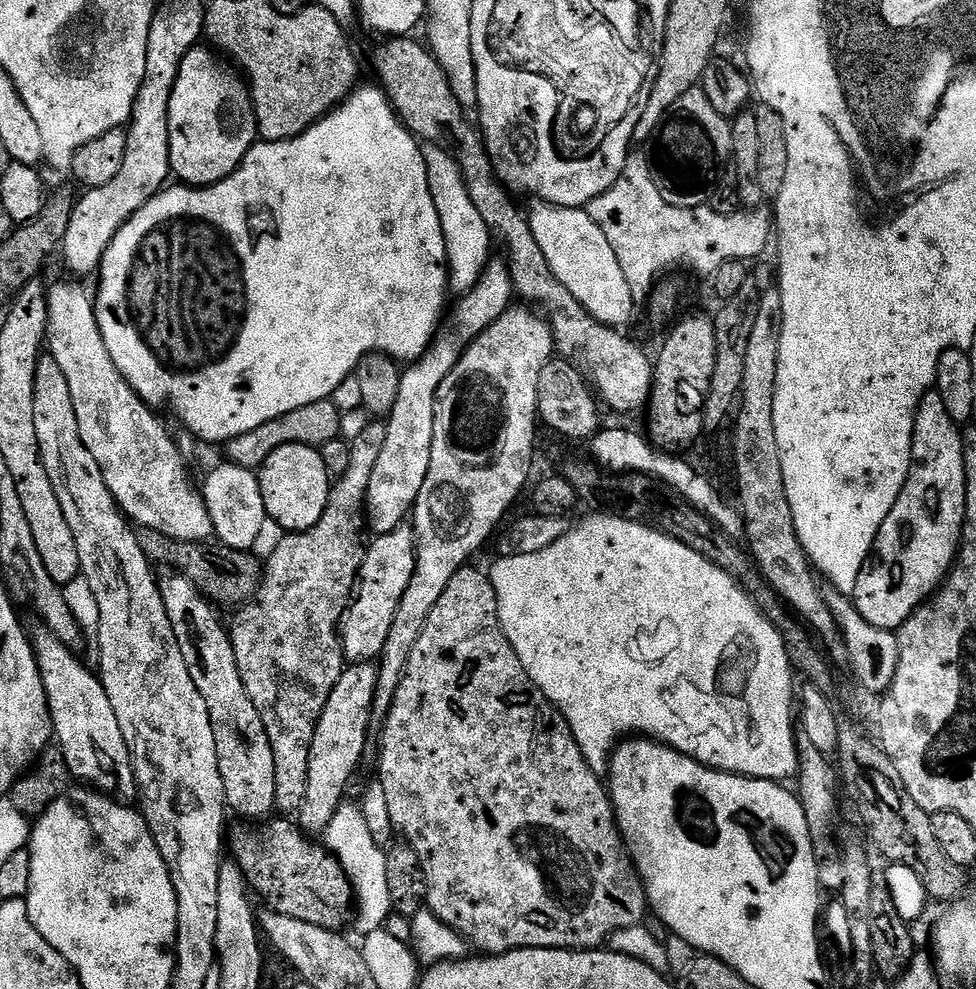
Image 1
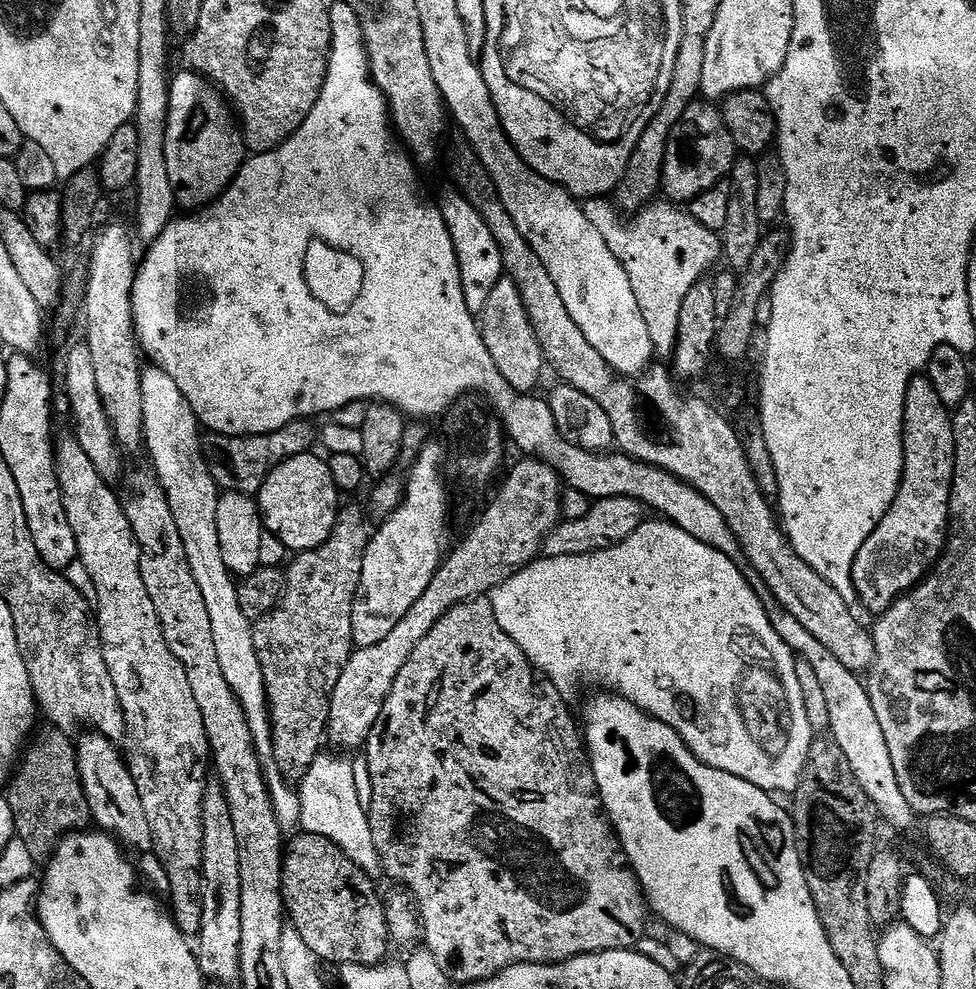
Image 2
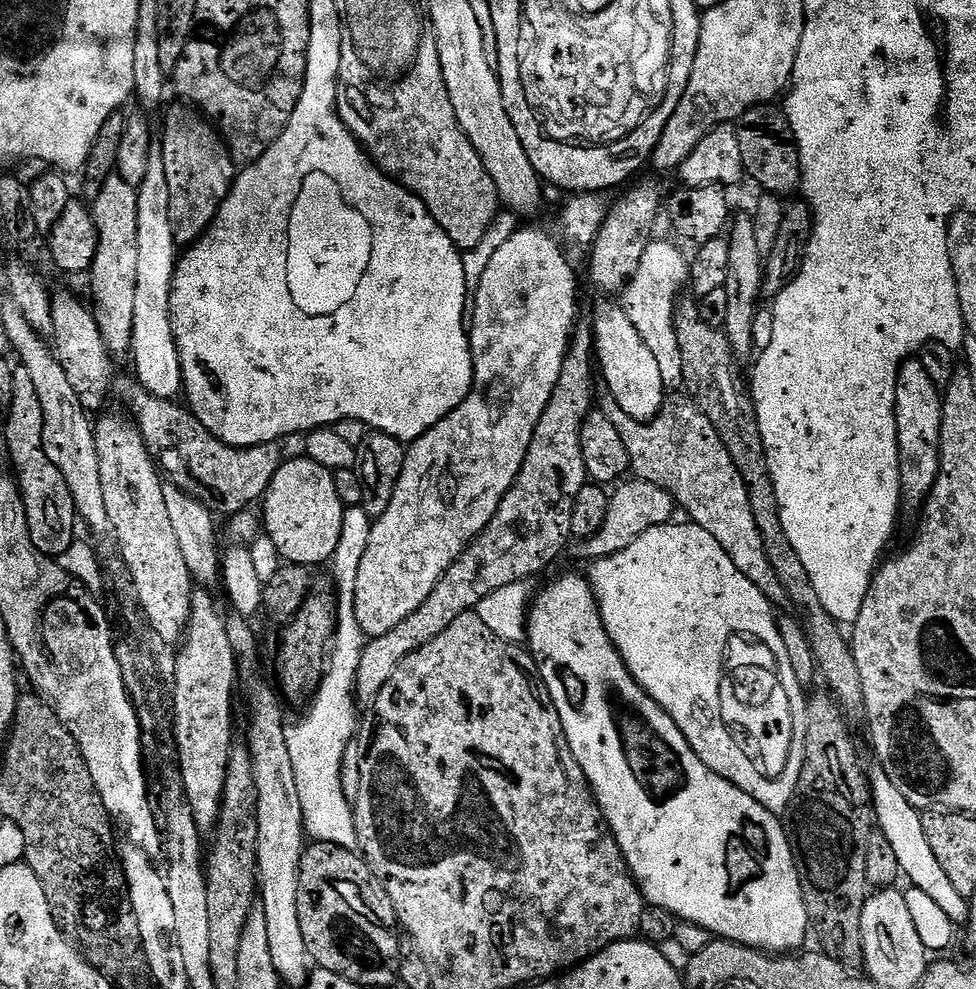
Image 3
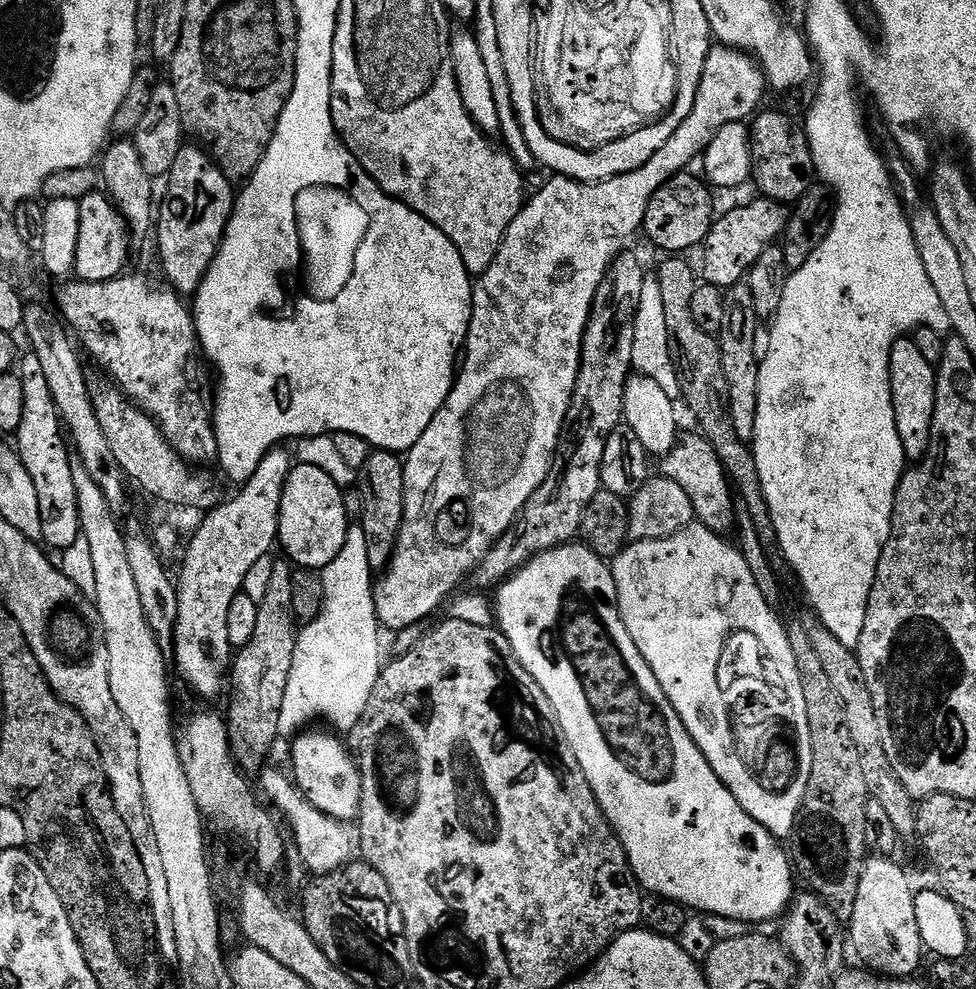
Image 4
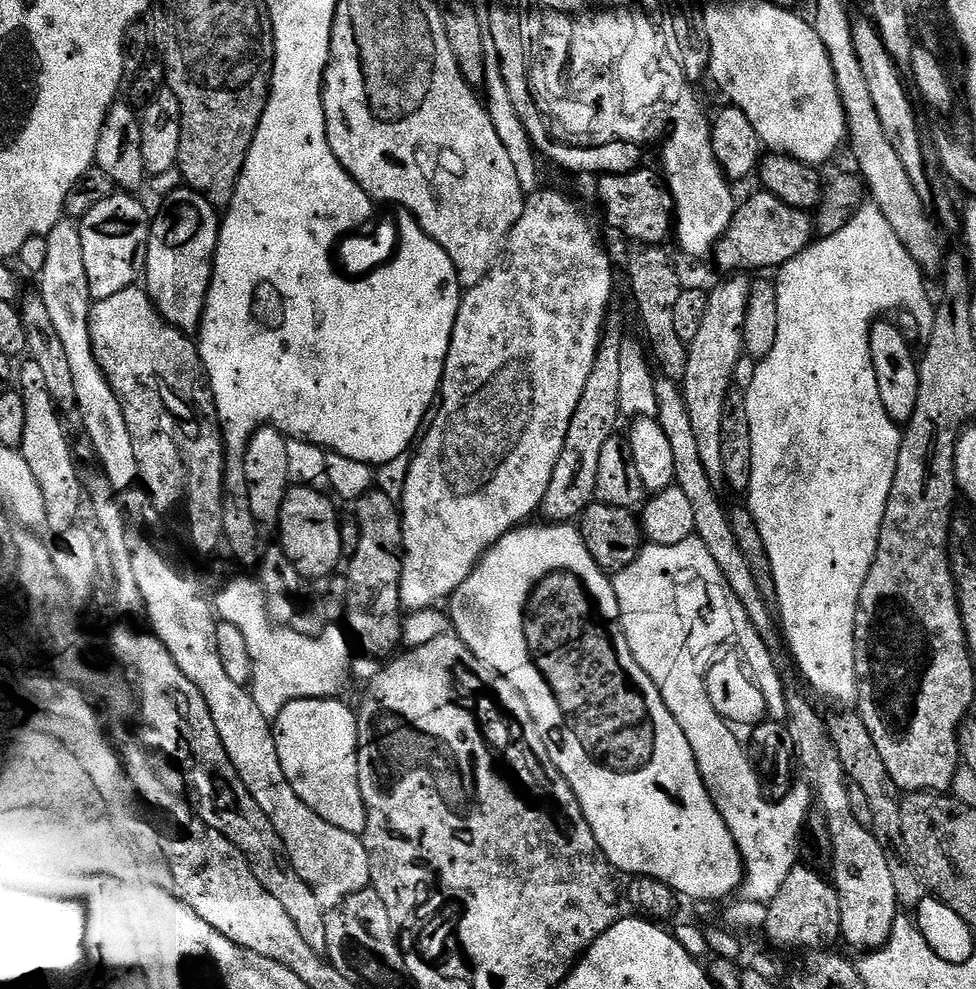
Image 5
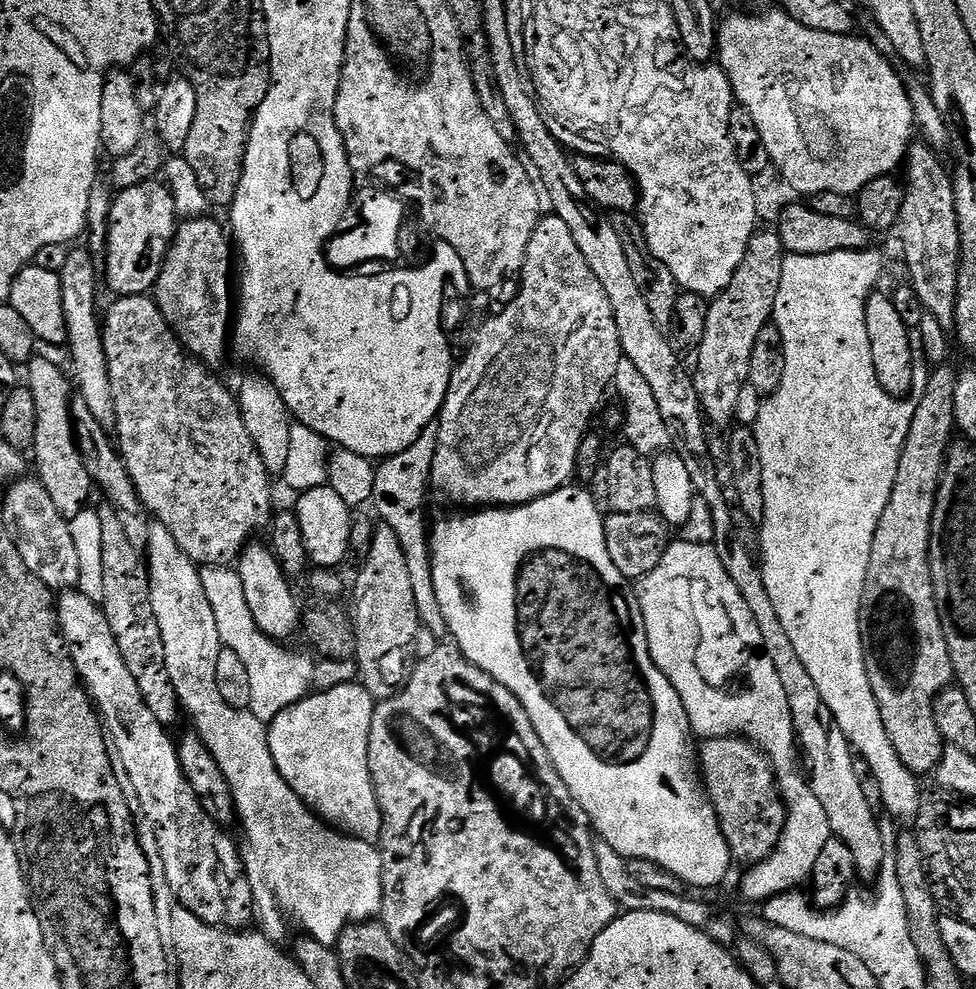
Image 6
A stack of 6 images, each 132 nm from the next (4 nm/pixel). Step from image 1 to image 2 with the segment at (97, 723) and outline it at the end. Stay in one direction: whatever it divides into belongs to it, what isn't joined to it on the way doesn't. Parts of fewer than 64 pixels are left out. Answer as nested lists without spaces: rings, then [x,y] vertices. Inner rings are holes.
[[[95,730],[84,735],[79,737],[81,740],[78,740],[76,744],[76,761],[95,827],[99,831],[107,832],[109,836],[113,836],[120,843],[125,853],[134,857],[134,863],[141,877],[157,893],[167,893],[166,870],[156,856],[156,847],[150,834],[150,822],[146,819],[146,810],[142,806],[142,798],[138,798],[138,786],[132,777],[129,761],[125,757],[124,760],[120,757],[120,752],[116,749],[119,748],[117,741],[106,738]]]

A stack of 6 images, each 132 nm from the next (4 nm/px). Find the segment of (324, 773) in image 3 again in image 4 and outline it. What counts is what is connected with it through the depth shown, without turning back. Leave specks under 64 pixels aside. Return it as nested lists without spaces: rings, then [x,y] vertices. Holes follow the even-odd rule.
[[[359,524],[349,525],[346,542],[343,543],[338,557],[321,569],[320,573],[323,578],[323,608],[318,618],[305,623],[297,633],[294,659],[286,682],[282,710],[279,711],[278,730],[279,737],[282,738],[295,737],[311,725],[308,723],[322,717],[339,733],[355,731],[359,727],[362,714],[366,712],[366,705],[370,702],[384,665],[382,659],[380,660],[382,630],[376,616],[374,569],[369,564],[369,543],[366,542],[363,527]]]

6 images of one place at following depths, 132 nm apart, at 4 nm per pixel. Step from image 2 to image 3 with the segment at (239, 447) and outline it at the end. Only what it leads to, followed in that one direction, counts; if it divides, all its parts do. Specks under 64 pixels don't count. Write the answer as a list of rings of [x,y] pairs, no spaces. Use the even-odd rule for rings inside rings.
[[[139,386],[133,388],[128,400],[136,411],[134,420],[149,452],[167,475],[168,472],[176,476],[179,472],[188,471],[228,514],[251,509],[255,500],[256,503],[263,501],[274,474],[278,474],[286,459],[285,453],[280,453],[279,443],[235,448],[210,434],[208,427],[187,407],[179,408],[176,400],[152,396]]]

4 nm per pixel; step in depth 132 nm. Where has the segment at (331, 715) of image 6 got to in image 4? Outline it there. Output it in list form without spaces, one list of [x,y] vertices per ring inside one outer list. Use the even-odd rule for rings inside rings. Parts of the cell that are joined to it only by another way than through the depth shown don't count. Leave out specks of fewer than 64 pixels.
[[[304,730],[291,741],[292,772],[294,781],[300,793],[313,804],[322,814],[332,820],[341,822],[355,821],[360,814],[362,802],[362,778],[357,761],[348,753],[339,735],[328,732],[310,732]]]

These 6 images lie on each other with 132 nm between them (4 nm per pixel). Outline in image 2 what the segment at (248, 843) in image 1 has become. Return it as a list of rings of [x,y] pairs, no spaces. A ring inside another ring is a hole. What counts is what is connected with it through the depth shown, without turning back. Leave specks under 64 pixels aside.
[[[304,832],[286,844],[284,854],[284,907],[287,919],[302,934],[306,946],[325,965],[382,964],[390,949],[382,892],[376,889],[371,875],[347,857],[334,842],[318,834]]]

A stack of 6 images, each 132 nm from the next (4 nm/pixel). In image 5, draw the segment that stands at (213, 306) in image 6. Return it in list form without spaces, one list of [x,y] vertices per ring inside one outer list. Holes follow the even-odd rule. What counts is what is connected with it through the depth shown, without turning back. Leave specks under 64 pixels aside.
[[[181,186],[167,193],[164,217],[154,224],[154,234],[148,243],[144,267],[146,291],[160,315],[181,332],[195,333],[204,321],[204,307],[212,285],[212,270],[216,266],[216,247],[220,241],[221,213],[208,197],[194,188]]]

